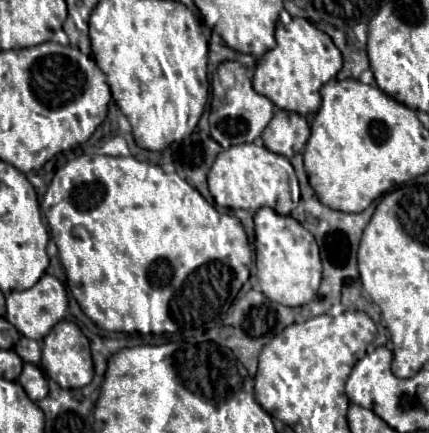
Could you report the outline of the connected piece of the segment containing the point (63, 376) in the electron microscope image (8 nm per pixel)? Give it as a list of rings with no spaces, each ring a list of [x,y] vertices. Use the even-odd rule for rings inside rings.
[[[60,321],[60,323],[56,323],[52,327],[52,331],[44,337],[40,367],[62,389],[78,389],[78,387],[84,387],[84,385],[88,385],[92,381],[94,365],[92,365],[90,345],[88,345],[88,339],[82,335],[82,331],[80,331],[80,327],[76,323]]]

